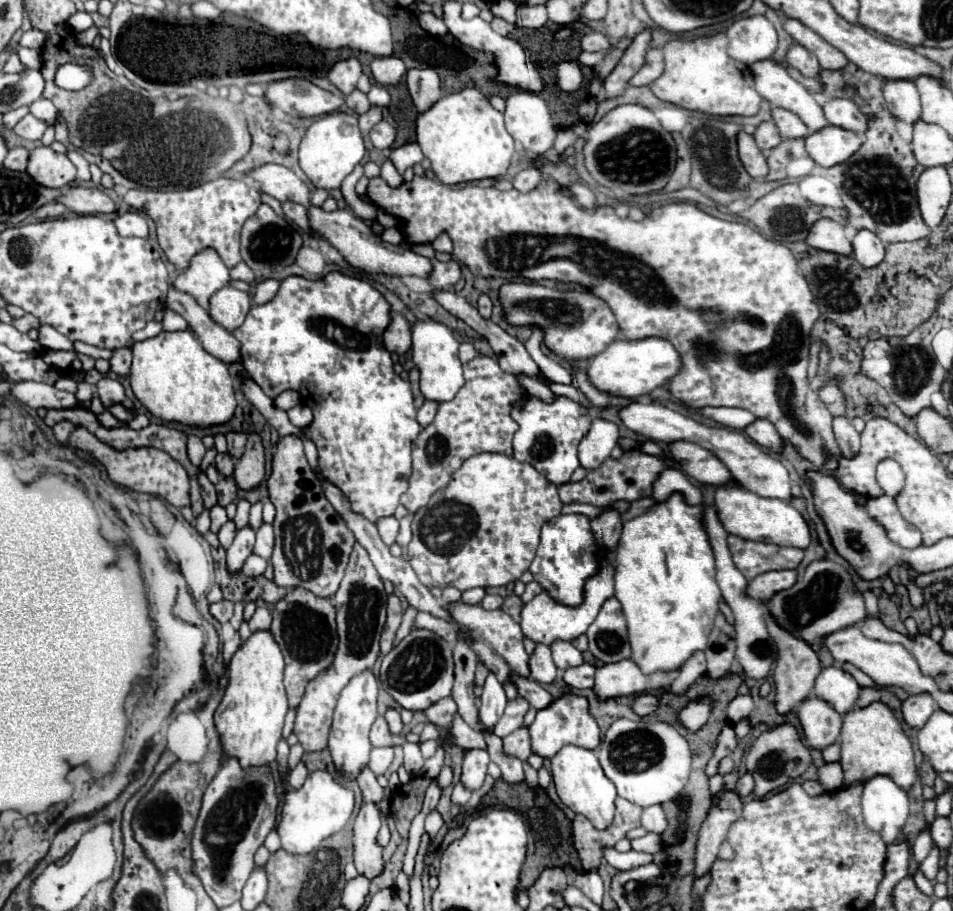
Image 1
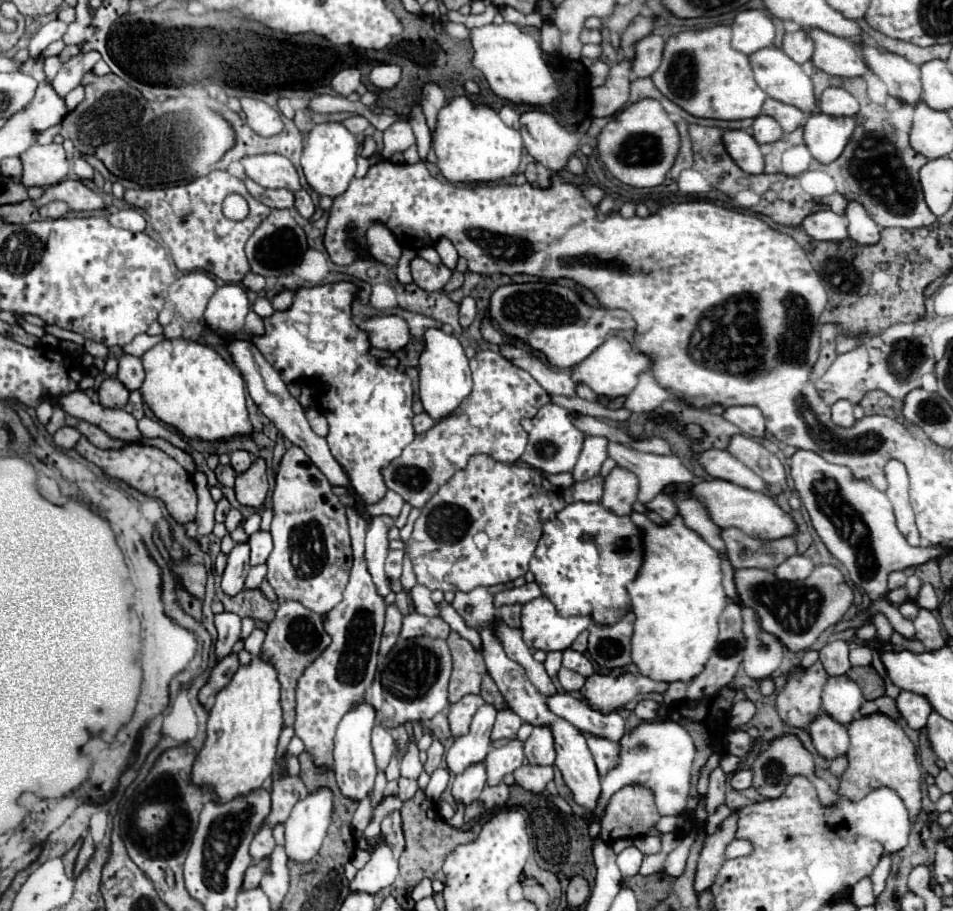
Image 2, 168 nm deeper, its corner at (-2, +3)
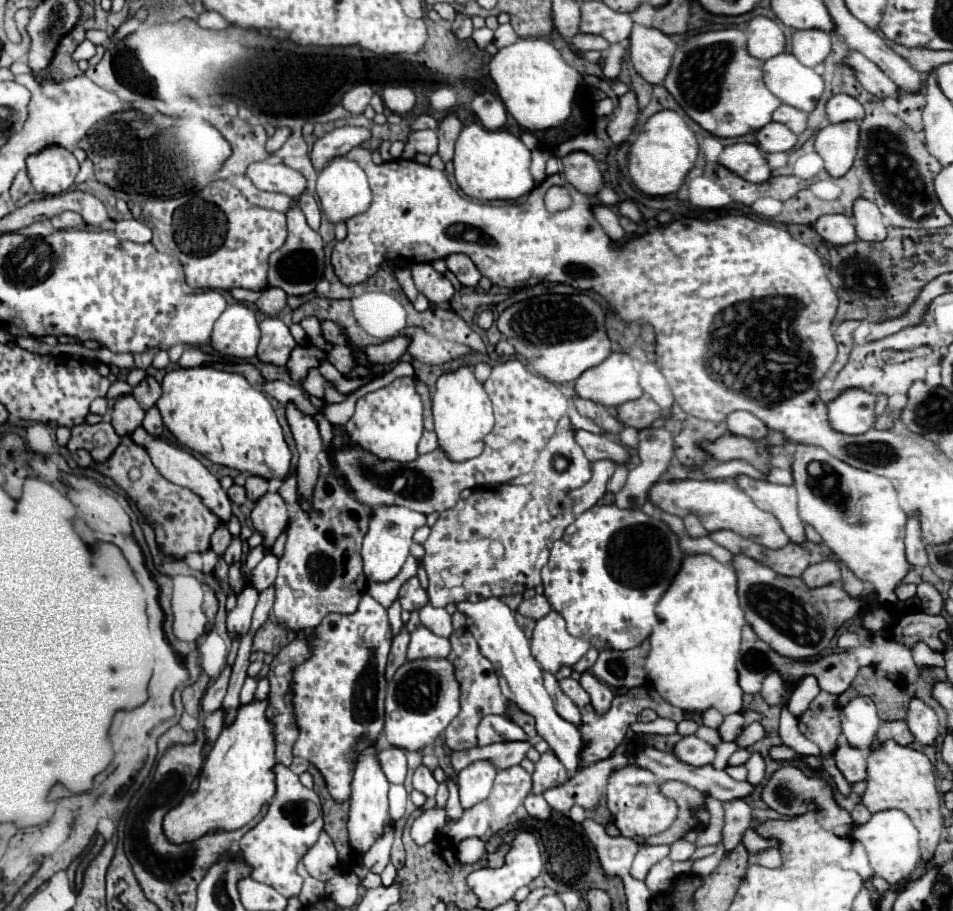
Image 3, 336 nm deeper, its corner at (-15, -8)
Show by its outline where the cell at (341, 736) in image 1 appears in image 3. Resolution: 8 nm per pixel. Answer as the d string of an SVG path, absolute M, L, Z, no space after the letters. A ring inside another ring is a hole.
M367 748L357 760L355 776L353 776L353 796L351 796L347 832L349 832L349 844L357 854L365 854L373 846L373 842L383 836L383 826L389 818L389 814L387 814L389 782L383 776L383 770L379 768L375 754L377 754L377 748Z

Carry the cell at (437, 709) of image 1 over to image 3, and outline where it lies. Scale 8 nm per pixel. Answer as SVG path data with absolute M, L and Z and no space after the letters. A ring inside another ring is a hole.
M485 716L477 730L479 746L507 742L507 740L529 740L527 734L509 718L503 716Z

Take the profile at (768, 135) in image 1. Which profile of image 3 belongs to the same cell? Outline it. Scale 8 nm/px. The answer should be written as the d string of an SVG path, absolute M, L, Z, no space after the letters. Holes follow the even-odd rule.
M779 122L765 124L755 132L755 136L763 152L787 152L797 142L797 136L785 124L779 124Z

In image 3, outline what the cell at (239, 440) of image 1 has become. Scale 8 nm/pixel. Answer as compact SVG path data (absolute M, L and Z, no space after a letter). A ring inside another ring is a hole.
M249 476L249 478L247 478L247 484L245 484L245 490L247 490L247 498L249 498L251 502L255 502L255 500L259 500L261 496L267 494L269 482L267 482L265 478L259 478L259 476Z

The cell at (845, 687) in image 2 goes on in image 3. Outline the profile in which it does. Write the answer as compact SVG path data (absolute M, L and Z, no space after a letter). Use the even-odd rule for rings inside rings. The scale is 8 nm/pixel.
M855 698L841 710L843 736L853 748L871 748L881 720L871 698Z

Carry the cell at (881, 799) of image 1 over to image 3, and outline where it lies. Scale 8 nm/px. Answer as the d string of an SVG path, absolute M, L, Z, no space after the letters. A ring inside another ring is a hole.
M883 810L871 816L867 824L852 825L851 837L854 837L849 868L861 868L861 873L874 873L881 876L891 886L907 880L919 862L919 836L909 816L901 810Z

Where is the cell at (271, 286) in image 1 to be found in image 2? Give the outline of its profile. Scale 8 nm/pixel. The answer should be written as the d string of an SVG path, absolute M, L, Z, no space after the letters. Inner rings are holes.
M288 289L278 291L278 293L270 299L270 303L272 303L272 307L274 307L276 311L288 309L288 307L290 307L290 303L292 303L292 291L288 291Z

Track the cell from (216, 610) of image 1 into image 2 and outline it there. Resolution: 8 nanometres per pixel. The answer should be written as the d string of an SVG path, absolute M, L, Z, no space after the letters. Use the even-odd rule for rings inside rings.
M218 613L214 617L216 629L218 629L218 641L216 641L216 655L222 659L224 655L232 653L232 645L240 639L240 617L236 613Z

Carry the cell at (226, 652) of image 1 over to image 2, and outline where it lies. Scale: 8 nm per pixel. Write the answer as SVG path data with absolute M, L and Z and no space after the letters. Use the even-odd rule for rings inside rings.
M230 653L230 655L226 655L224 659L218 661L218 665L212 669L212 675L210 675L208 685L204 685L204 687L200 689L198 699L200 699L202 705L206 705L206 703L210 701L210 697L214 697L214 695L232 679L232 675L236 673L238 665L240 665L240 663L238 663L238 655L236 655L236 653Z

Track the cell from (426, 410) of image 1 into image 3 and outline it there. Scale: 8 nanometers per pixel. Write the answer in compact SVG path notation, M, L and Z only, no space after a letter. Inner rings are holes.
M425 432L425 434L423 434L423 438L421 438L421 442L419 442L419 446L417 446L419 454L427 454L427 452L433 452L435 448L439 448L435 432Z

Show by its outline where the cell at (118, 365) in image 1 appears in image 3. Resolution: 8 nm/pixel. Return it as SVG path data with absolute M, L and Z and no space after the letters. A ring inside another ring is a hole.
M147 376L139 386L133 388L133 396L135 396L135 400L139 402L139 406L141 406L143 410L149 410L149 408L155 406L155 402L159 400L159 396L161 396L161 386L159 386L159 382L157 382L155 378Z

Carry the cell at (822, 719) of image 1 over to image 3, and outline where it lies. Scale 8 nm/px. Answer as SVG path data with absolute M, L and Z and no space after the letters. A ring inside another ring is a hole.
M839 744L839 748L835 750L835 764L841 770L841 774L845 776L845 780L849 784L861 782L867 778L867 756L865 750L857 750L849 744Z

